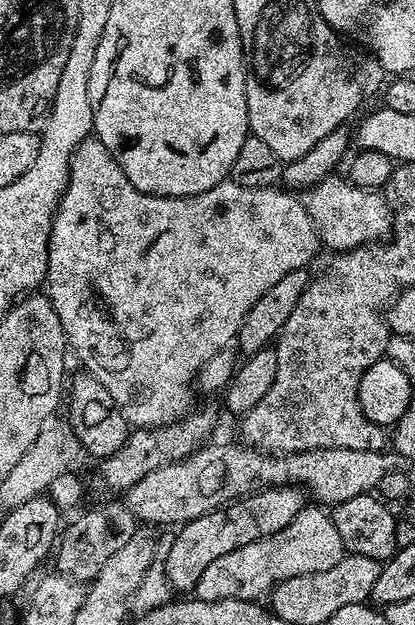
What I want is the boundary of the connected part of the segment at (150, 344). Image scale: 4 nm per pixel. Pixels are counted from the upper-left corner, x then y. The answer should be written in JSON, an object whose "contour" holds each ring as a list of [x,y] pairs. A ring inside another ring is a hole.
{"contour":[[[89,135],[74,151],[68,186],[62,195],[60,206],[52,217],[52,234],[48,244],[46,296],[62,323],[67,348],[71,352],[72,349],[76,352],[76,357],[85,365],[81,366],[88,376],[98,379],[98,383],[102,383],[106,391],[110,391],[110,399],[114,399],[114,403],[128,420],[129,426],[168,425],[171,421],[180,420],[193,408],[194,382],[202,363],[206,363],[206,359],[214,359],[214,355],[218,355],[221,349],[231,346],[237,340],[250,307],[254,307],[254,303],[258,303],[258,299],[262,299],[262,295],[266,295],[266,291],[270,291],[270,287],[274,287],[278,279],[290,275],[290,271],[311,266],[316,249],[318,250],[316,228],[310,215],[306,215],[303,200],[295,192],[285,191],[280,187],[266,189],[242,187],[230,179],[225,179],[222,183],[210,187],[210,191],[202,191],[198,195],[155,197],[138,191],[138,187],[129,183],[122,167],[118,167],[110,151],[106,151],[104,144],[95,135]]]}

